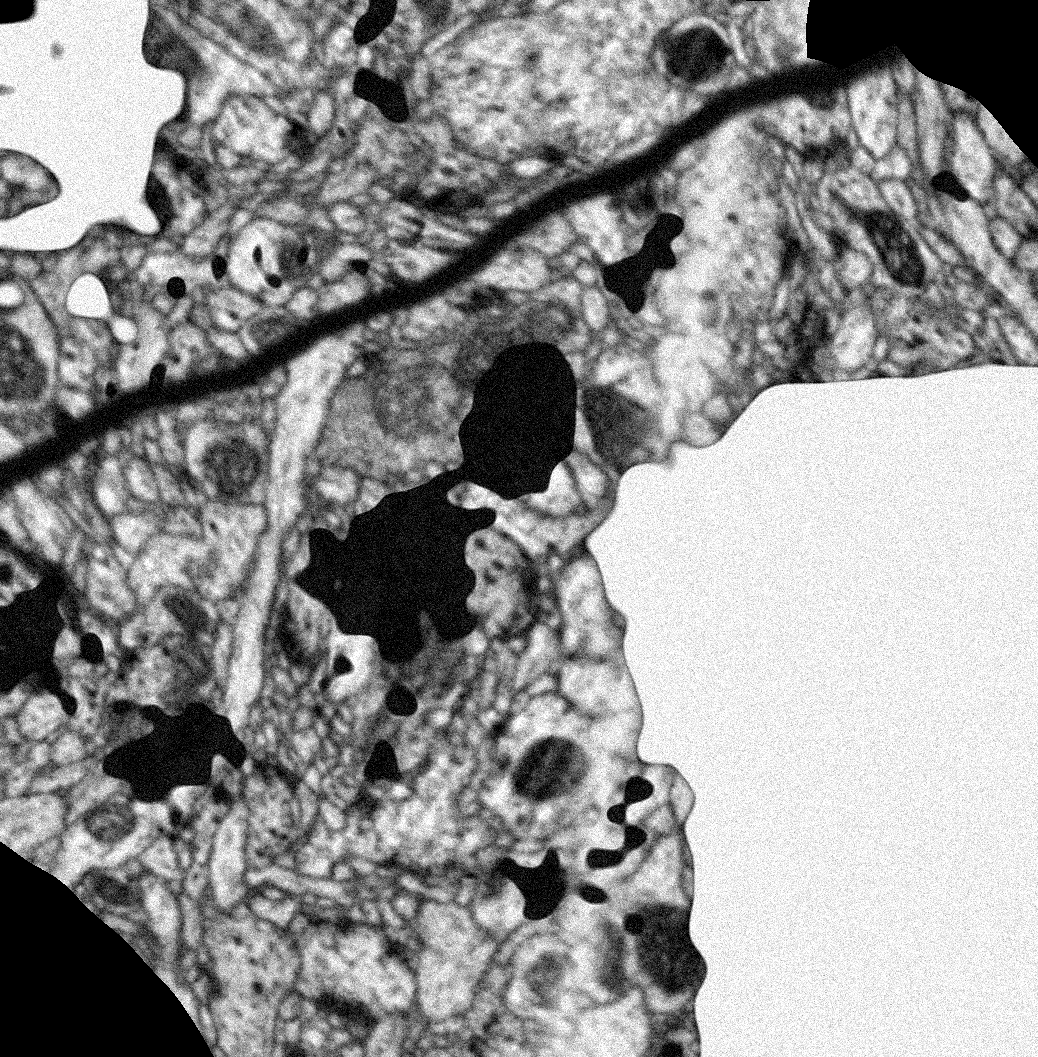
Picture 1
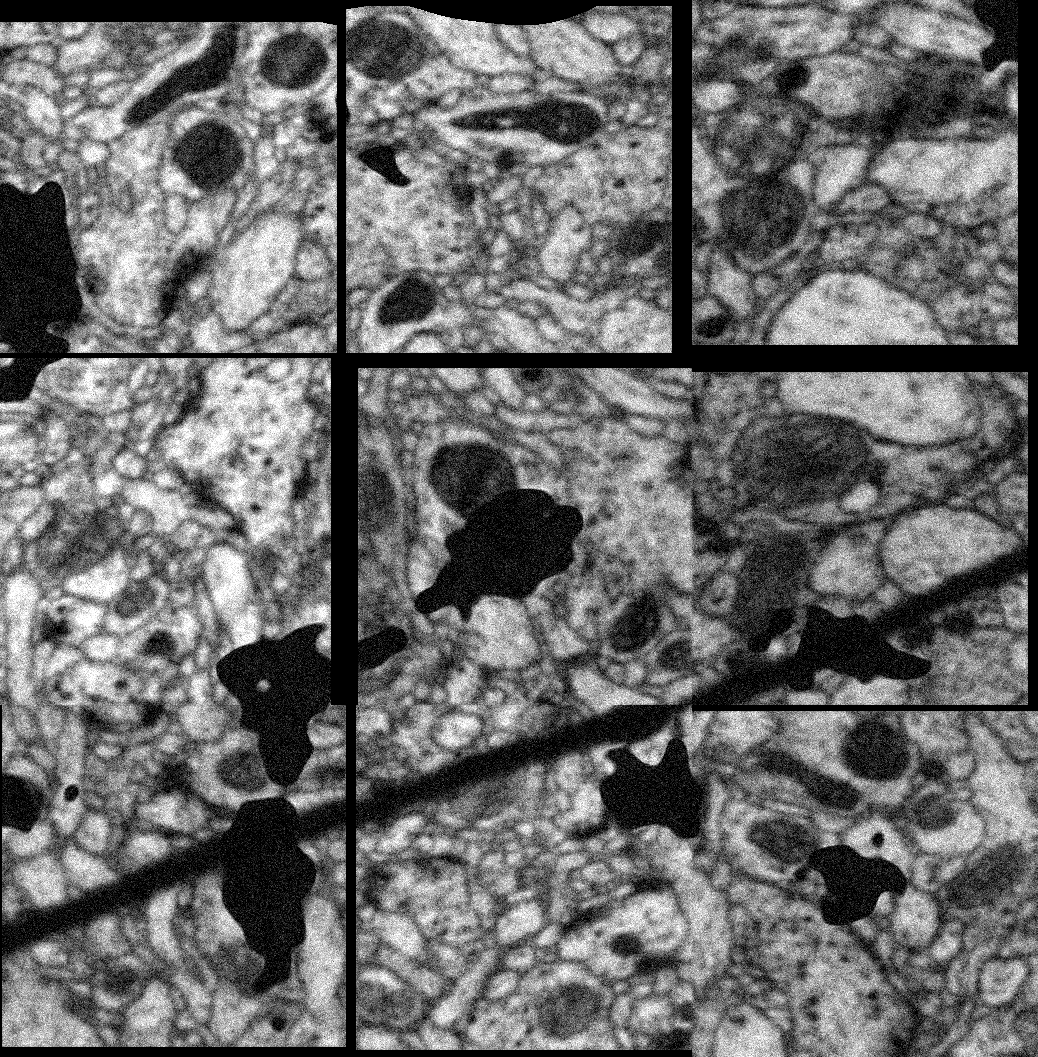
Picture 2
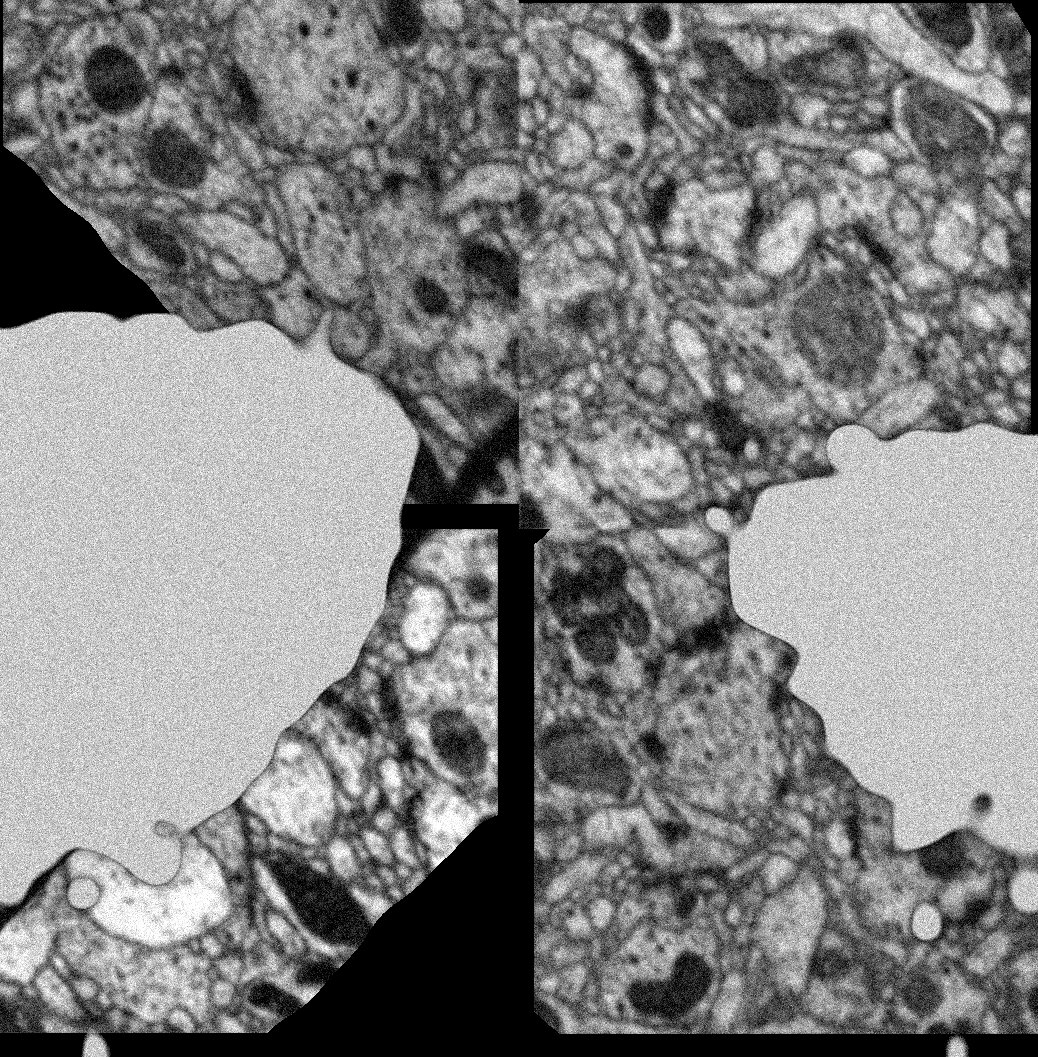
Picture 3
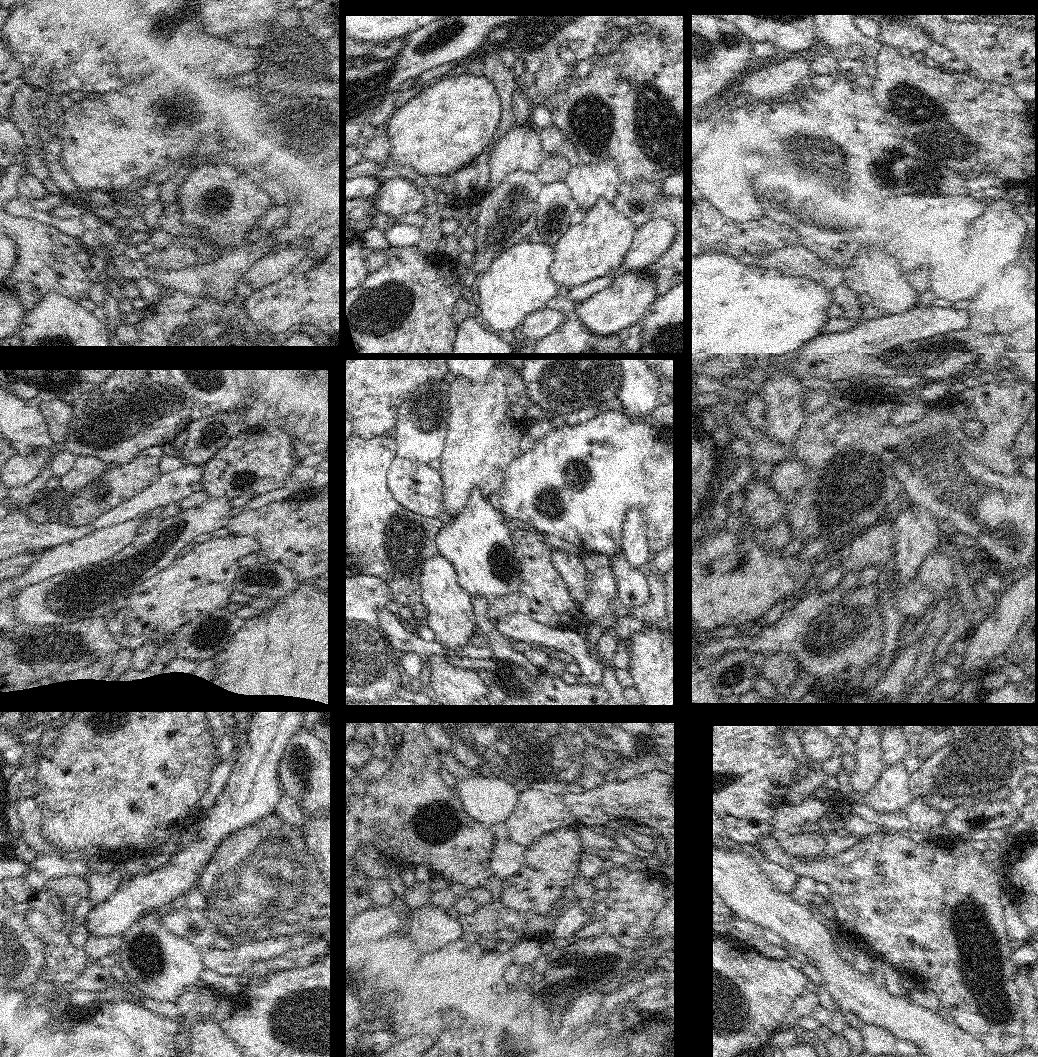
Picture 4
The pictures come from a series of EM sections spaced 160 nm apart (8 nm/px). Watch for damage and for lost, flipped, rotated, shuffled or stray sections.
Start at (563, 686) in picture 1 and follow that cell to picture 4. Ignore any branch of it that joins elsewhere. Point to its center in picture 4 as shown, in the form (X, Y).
(628, 297)

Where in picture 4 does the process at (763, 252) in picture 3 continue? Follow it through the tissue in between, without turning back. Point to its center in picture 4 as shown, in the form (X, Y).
(20, 421)

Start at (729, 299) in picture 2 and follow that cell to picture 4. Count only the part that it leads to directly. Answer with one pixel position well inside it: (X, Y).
(878, 279)

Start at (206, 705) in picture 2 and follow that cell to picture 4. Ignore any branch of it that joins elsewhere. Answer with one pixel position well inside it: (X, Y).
(430, 924)

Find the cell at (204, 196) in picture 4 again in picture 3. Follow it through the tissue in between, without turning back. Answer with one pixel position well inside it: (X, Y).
(650, 380)

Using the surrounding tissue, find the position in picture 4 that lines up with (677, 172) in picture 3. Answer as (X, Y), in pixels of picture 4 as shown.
(376, 1014)

